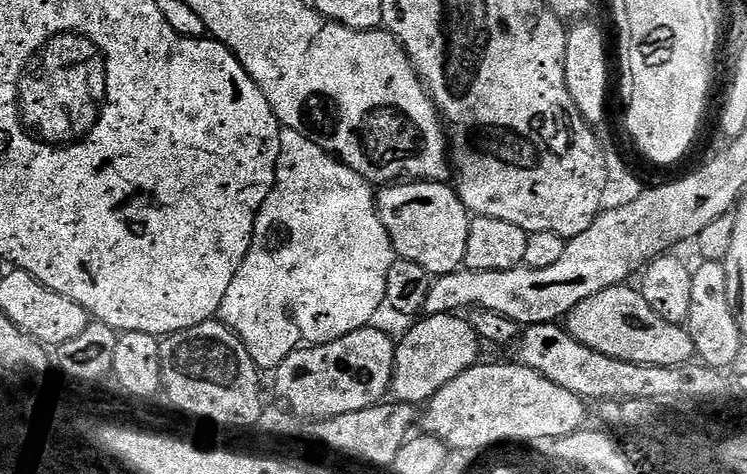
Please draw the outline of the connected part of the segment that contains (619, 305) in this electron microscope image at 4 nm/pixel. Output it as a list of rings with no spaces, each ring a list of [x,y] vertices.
[[[627,283],[610,286],[601,293],[579,302],[566,317],[568,333],[579,344],[590,350],[601,352],[610,358],[625,360],[631,364],[646,364],[649,368],[678,368],[689,363],[696,356],[696,347],[687,327],[666,322],[666,318],[658,318],[658,314],[650,310],[646,298],[641,296],[635,287],[628,287],[630,286]]]

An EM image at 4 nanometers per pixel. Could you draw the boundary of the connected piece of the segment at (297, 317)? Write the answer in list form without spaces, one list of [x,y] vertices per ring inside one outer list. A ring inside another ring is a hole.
[[[284,128],[280,134],[280,157],[276,167],[276,181],[266,202],[262,202],[259,214],[256,215],[252,245],[242,266],[238,266],[238,274],[234,274],[234,282],[230,282],[230,290],[226,290],[226,298],[222,298],[218,319],[234,334],[238,334],[238,338],[246,346],[250,358],[254,358],[257,368],[275,370],[290,353],[296,352],[302,347],[329,344],[354,330],[369,327],[375,321],[372,319],[379,314],[380,308],[385,307],[386,277],[390,275],[390,266],[396,259],[398,257],[392,245],[392,239],[386,226],[382,226],[382,218],[376,209],[376,192],[373,185],[363,180],[354,170],[350,170],[350,166],[346,166],[341,160],[336,159],[331,152],[322,151],[310,137]]]

